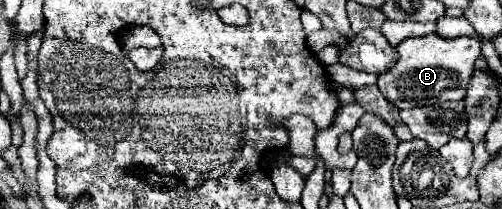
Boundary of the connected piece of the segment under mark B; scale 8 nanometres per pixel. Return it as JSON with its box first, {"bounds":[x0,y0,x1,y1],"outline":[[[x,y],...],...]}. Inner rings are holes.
{"bounds":[379,32,481,110],"outline":[[[431,32],[419,38],[407,38],[397,46],[399,62],[387,72],[379,74],[379,90],[399,110],[415,106],[431,106],[447,100],[463,100],[467,96],[467,84],[473,76],[473,64],[481,52],[477,38],[441,38]]]}

